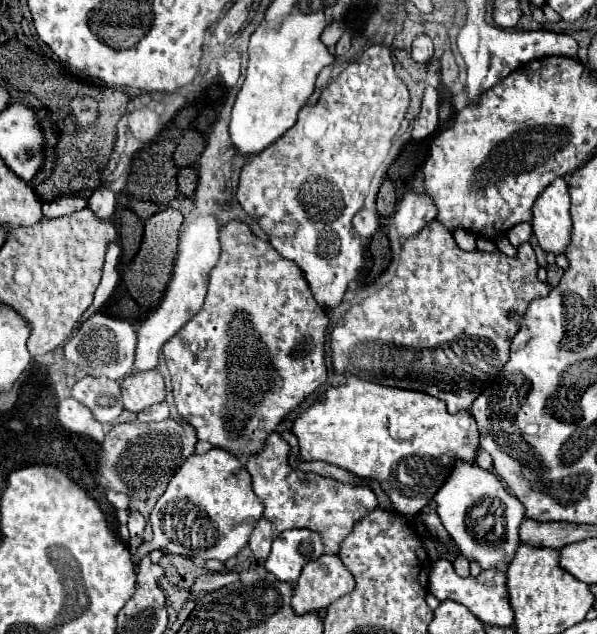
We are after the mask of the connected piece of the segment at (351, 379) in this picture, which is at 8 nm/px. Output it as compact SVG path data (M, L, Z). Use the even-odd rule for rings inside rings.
M347 376L345 386L329 388L317 404L307 408L293 424L293 432L299 438L303 460L323 460L353 472L359 478L373 478L381 484L383 492L391 498L393 506L401 514L415 516L427 506L437 490L449 478L457 460L475 464L479 452L479 430L471 412L449 414L445 402L425 392L413 392L403 388L387 388L371 384L357 376Z

